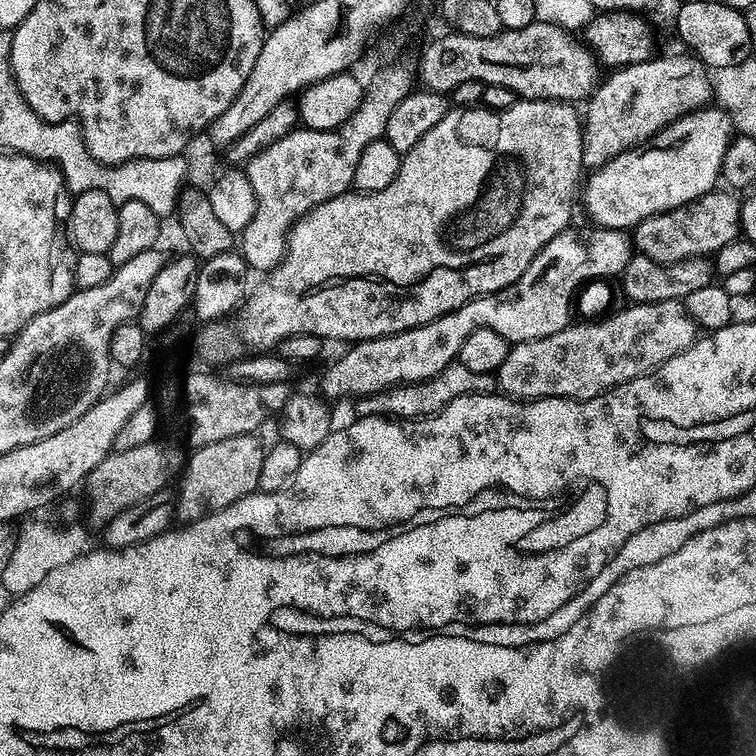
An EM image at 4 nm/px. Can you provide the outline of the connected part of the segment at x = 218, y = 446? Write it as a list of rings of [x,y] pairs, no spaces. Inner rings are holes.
[[[259,435],[222,438],[222,442],[210,442],[199,449],[196,457],[189,459],[179,477],[180,489],[175,489],[175,519],[181,525],[192,524],[195,520],[206,518],[226,506],[234,506],[242,498],[257,491],[262,478],[262,462],[266,444]]]

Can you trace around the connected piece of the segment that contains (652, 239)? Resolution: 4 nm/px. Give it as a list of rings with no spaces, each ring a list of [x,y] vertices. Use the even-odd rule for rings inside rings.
[[[713,190],[668,212],[646,218],[634,229],[634,248],[637,253],[659,264],[677,264],[696,256],[711,257],[727,243],[737,239],[740,231],[740,205],[728,190]]]

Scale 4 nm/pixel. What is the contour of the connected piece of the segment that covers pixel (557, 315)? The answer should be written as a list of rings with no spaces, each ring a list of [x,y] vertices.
[[[569,226],[563,232],[558,233],[553,240],[546,242],[544,249],[534,258],[534,262],[530,262],[530,266],[526,266],[522,278],[514,281],[510,286],[492,292],[488,296],[474,298],[462,305],[456,312],[446,314],[429,324],[423,324],[393,336],[353,343],[349,347],[352,348],[349,352],[342,353],[332,366],[325,370],[324,377],[320,380],[321,390],[319,389],[319,391],[329,401],[344,400],[347,396],[352,396],[351,398],[374,396],[388,388],[398,388],[402,384],[416,384],[419,380],[429,380],[431,376],[437,376],[443,368],[459,357],[462,342],[474,330],[482,330],[483,328],[498,330],[498,334],[502,334],[502,338],[506,338],[509,345],[517,344],[523,340],[546,338],[550,334],[558,334],[558,330],[568,327],[570,323],[568,312],[570,316],[570,309],[573,307],[578,289],[587,284],[589,280],[619,277],[623,273],[626,262],[634,254],[633,245],[630,243],[629,237],[628,240],[624,237],[627,235],[623,231],[599,226],[576,227]]]

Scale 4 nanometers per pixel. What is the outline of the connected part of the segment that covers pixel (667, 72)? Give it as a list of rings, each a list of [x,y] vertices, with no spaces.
[[[685,57],[649,58],[640,64],[617,68],[605,84],[603,81],[587,97],[588,113],[585,111],[582,116],[585,169],[601,168],[618,154],[647,145],[667,124],[673,124],[687,112],[705,107],[713,99],[713,77],[709,69],[695,57]]]

